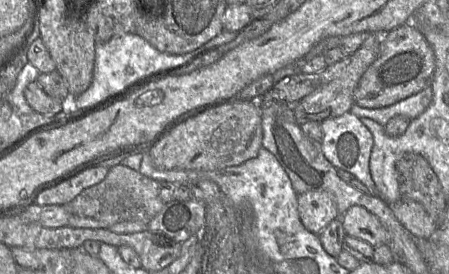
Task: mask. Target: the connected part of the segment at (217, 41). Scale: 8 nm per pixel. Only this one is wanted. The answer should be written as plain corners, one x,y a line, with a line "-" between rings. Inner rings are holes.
222,31
219,35
209,40
200,48
184,54
160,52
148,41
136,34
115,34
106,43
95,45
95,62
92,82
88,89
79,96
74,96
68,93
62,100
62,111
66,114
81,112
114,99
127,91
134,83
157,72
166,69
175,69
185,65
192,61
197,54
205,50
211,51
212,48
216,48
217,46
232,41
238,33
238,31

